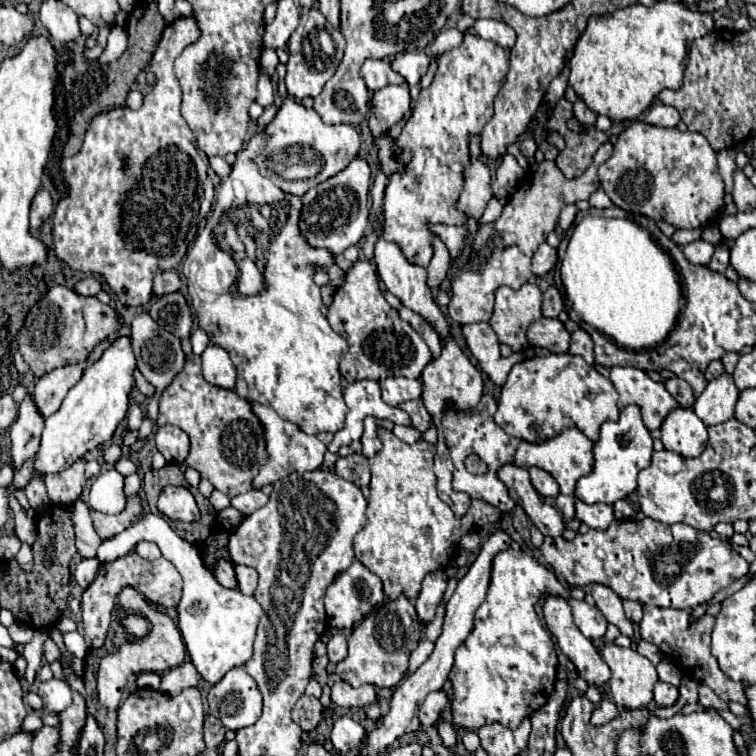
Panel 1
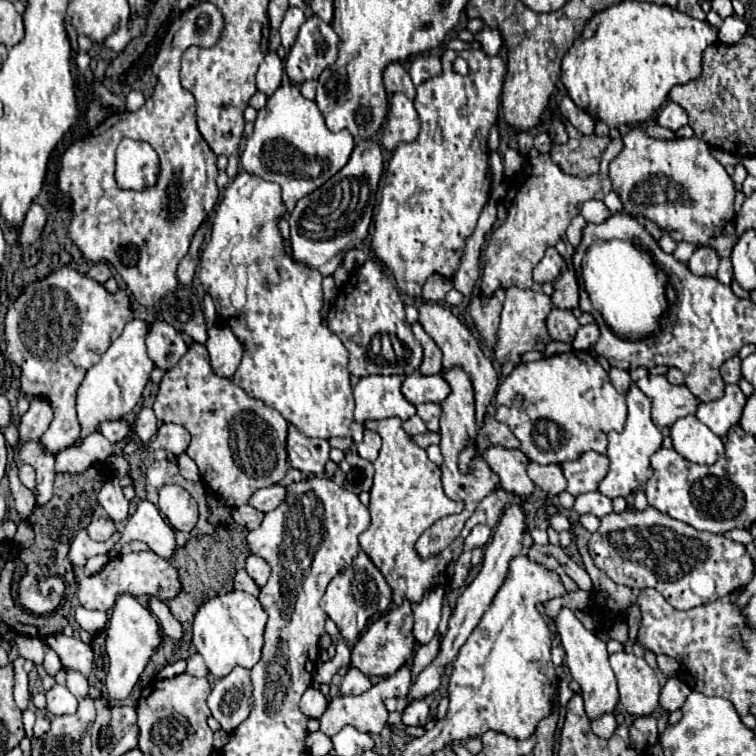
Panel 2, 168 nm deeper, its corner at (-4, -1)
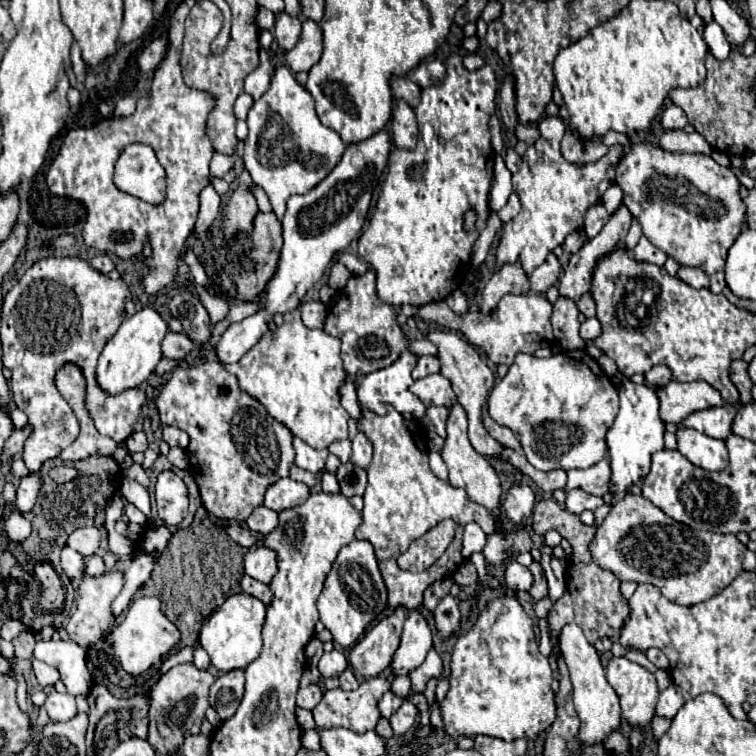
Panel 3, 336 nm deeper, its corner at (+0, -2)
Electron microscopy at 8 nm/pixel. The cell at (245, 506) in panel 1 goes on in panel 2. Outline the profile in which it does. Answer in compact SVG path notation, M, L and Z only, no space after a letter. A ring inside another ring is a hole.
M271 485L271 487L259 489L259 491L251 497L249 505L253 505L255 509L267 513L267 511L271 511L271 509L277 509L277 507L283 503L285 495L287 495L287 489L285 489L283 485Z

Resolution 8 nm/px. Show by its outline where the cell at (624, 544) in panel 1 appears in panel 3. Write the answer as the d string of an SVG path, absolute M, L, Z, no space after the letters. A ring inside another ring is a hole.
M627 494L613 504L603 524L597 526L589 550L595 564L611 570L619 580L653 584L667 600L681 606L693 606L719 594L735 580L743 570L745 546L735 534L693 530L669 518L643 496Z

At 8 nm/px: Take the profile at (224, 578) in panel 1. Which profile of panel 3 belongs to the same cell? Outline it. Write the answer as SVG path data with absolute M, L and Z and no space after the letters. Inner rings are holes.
M243 576L241 580L241 588L245 594L251 594L255 598L259 598L263 604L269 604L271 602L271 592L269 592L269 586L267 584L261 584L257 580L253 580L251 576Z

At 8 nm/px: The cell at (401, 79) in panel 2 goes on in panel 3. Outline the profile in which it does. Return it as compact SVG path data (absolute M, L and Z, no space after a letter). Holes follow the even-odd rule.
M393 76L391 90L393 90L395 98L403 98L411 108L415 108L419 104L421 88L413 80L409 80L407 76Z

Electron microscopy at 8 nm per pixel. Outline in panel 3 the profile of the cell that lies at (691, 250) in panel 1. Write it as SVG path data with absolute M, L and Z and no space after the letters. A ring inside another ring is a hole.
M681 266L679 274L677 274L683 282L687 282L693 288L707 288L709 286L709 276L705 274L705 270L701 268L693 268L693 266Z

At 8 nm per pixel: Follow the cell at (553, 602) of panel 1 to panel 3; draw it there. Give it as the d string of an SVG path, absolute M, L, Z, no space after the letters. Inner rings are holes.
M575 624L563 626L559 634L559 644L561 644L561 654L565 658L565 664L571 674L571 684L573 684L573 704L581 720L581 730L579 730L579 740L583 744L597 744L601 742L609 732L617 730L621 724L621 708L619 708L619 698L615 690L609 686L605 678L605 670L601 666L601 658L591 646L583 634L583 630Z

